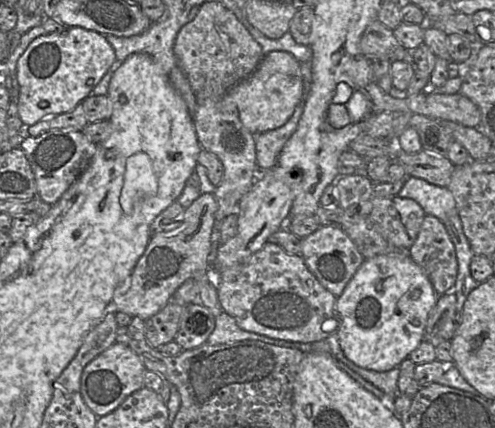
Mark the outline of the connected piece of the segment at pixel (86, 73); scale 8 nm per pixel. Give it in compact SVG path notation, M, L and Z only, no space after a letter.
M68 27L60 34L35 38L17 62L16 79L20 86L18 113L25 126L73 110L89 97L94 87L117 62L106 36L82 27Z

